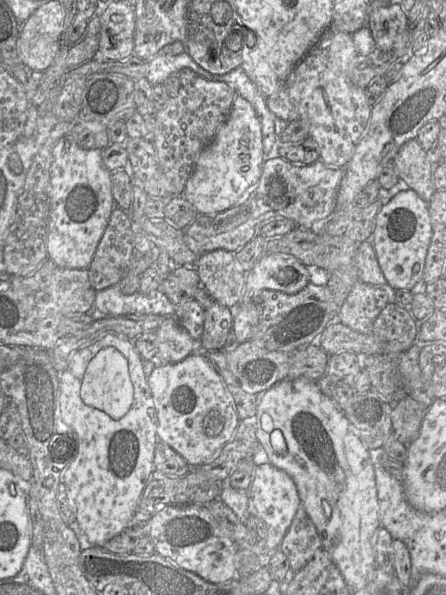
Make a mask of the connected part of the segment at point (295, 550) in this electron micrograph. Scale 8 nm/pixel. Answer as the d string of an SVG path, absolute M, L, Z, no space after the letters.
M303 506L298 509L279 548L286 554L293 572L302 569L322 548L316 526Z

